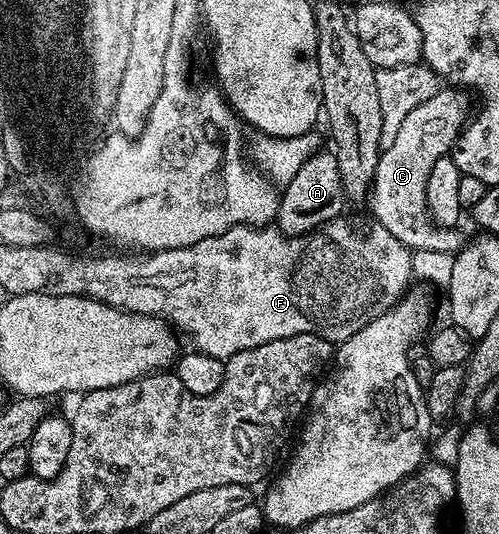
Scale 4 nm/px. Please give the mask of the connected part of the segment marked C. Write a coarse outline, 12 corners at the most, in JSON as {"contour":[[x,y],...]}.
{"contour":[[467,89],[418,104],[381,149],[375,221],[411,251],[466,241],[426,204],[430,168],[474,110]]}

